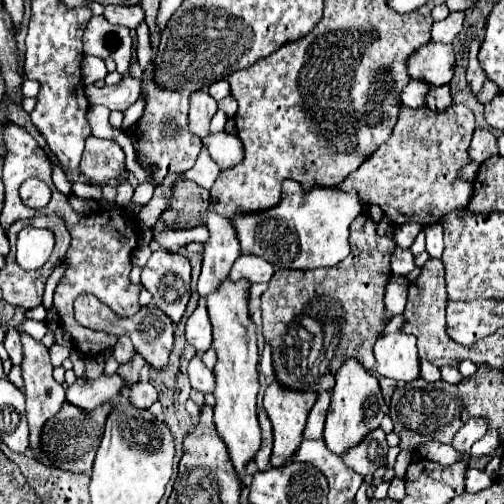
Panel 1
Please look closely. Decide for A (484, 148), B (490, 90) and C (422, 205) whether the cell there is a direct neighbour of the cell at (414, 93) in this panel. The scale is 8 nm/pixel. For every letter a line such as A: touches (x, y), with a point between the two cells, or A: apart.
A: apart
B: apart
C: touches (412, 107)

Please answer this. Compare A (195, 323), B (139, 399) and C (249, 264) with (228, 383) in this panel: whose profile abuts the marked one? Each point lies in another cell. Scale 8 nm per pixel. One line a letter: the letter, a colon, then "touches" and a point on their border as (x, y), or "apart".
A: touches (209, 321)
B: apart
C: touches (239, 280)

